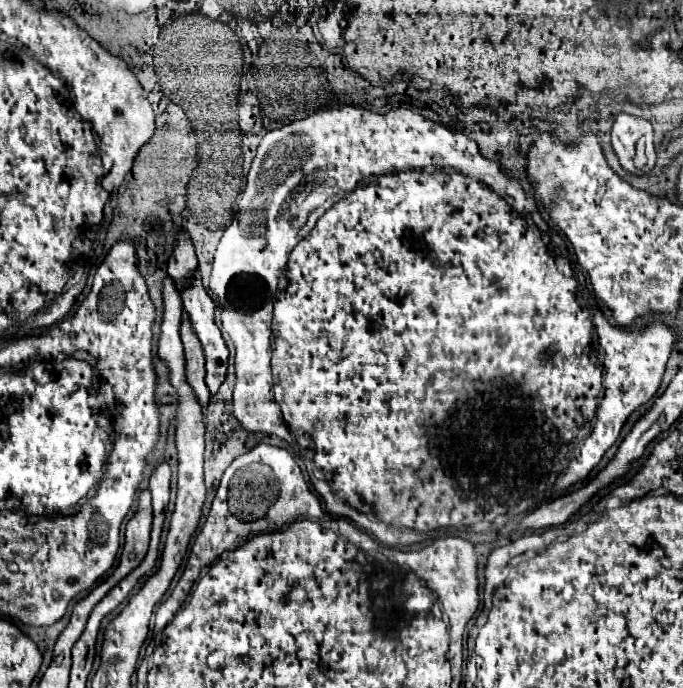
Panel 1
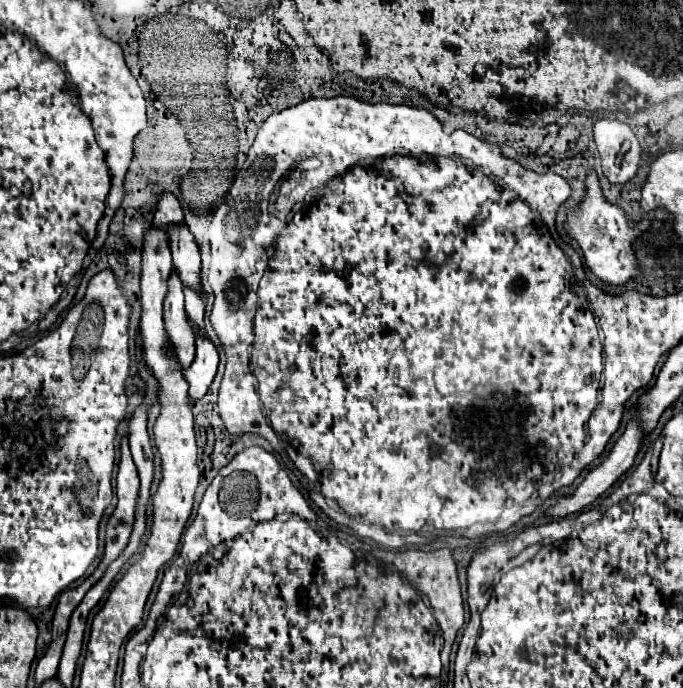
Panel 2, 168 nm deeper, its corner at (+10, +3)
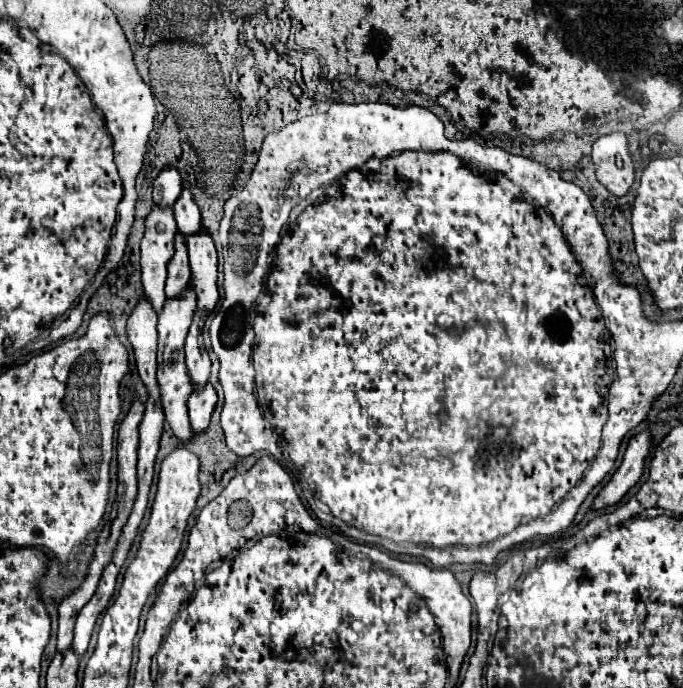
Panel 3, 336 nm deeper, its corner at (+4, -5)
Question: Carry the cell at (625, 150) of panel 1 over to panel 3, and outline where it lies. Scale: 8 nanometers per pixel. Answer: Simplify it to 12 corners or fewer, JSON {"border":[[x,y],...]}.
{"border":[[624,133],[592,145],[596,179],[612,195],[630,189],[634,167]]}

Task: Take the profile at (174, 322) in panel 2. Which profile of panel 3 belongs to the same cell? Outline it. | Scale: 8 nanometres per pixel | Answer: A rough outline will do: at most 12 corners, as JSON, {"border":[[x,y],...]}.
{"border":[[174,237],[166,297],[180,295],[190,281],[186,239]]}

